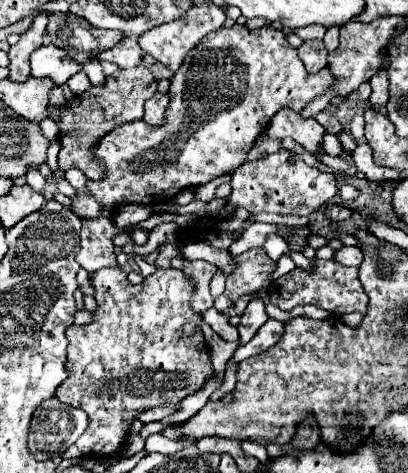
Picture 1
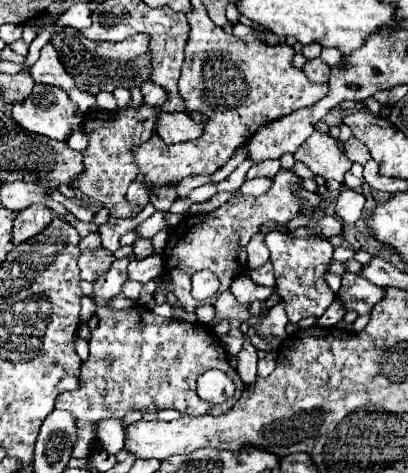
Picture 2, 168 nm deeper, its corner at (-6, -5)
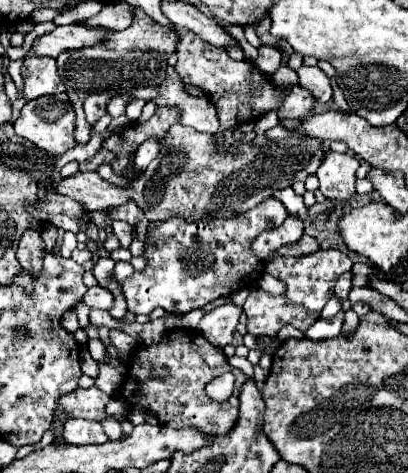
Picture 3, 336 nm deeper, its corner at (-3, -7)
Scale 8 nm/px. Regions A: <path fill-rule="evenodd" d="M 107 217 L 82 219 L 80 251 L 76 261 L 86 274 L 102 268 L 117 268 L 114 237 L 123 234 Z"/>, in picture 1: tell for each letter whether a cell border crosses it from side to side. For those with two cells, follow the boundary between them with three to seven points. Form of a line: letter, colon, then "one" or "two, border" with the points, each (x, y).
A: one

